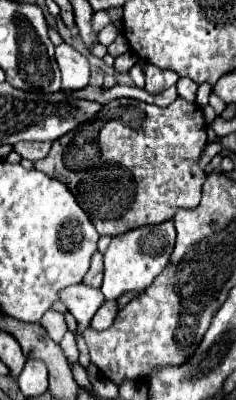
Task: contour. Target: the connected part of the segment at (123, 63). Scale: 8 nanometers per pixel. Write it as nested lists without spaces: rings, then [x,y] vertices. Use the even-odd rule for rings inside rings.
[[[125,52],[123,56],[115,58],[113,68],[115,68],[115,72],[129,72],[129,68],[131,68],[133,64],[137,64],[137,60],[139,60],[139,58],[137,58],[133,52]]]

